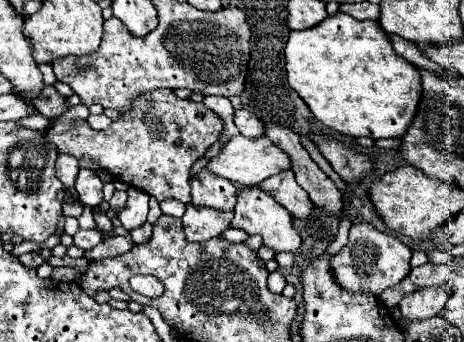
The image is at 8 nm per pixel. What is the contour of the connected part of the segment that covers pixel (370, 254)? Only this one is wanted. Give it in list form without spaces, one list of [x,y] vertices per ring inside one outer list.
[[[354,224],[349,230],[348,243],[330,258],[330,270],[336,278],[336,284],[340,290],[352,292],[352,294],[370,294],[380,296],[384,290],[394,288],[404,280],[412,266],[410,266],[412,250],[402,244],[400,240],[378,232],[370,224]]]

